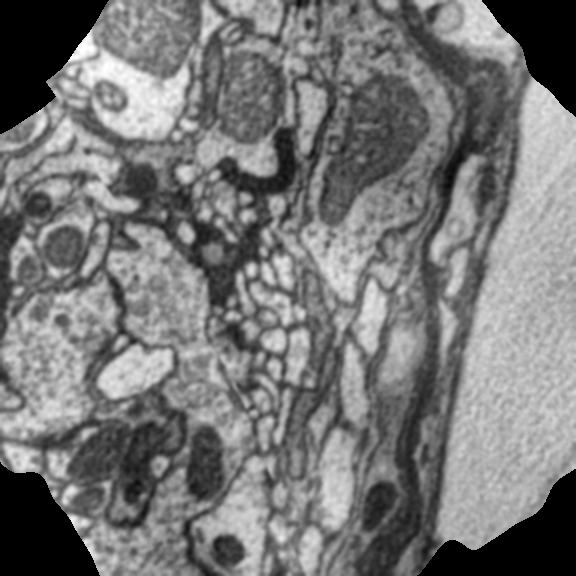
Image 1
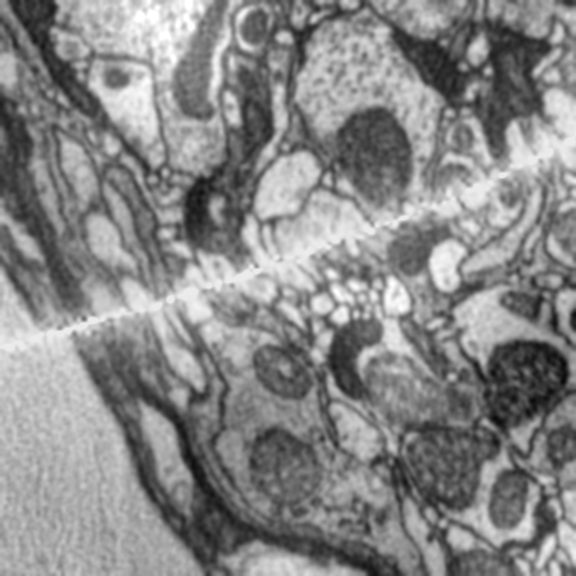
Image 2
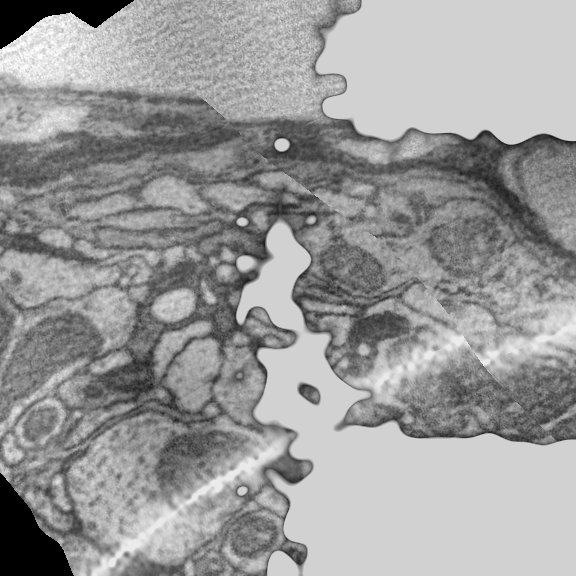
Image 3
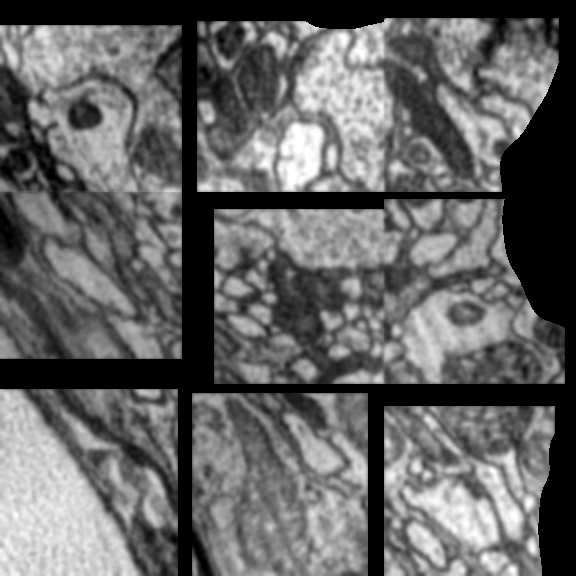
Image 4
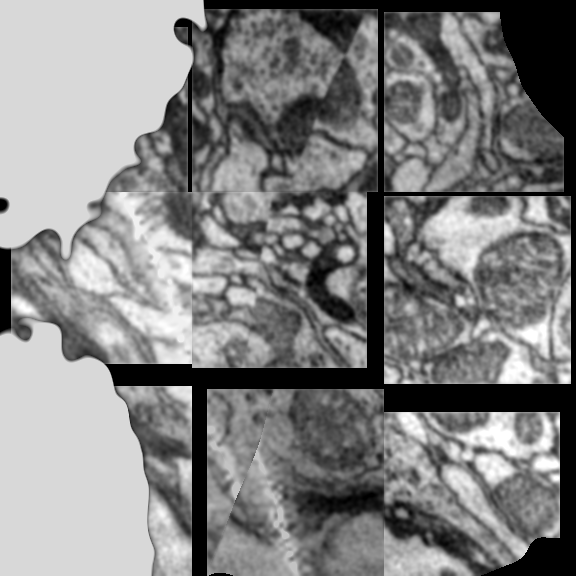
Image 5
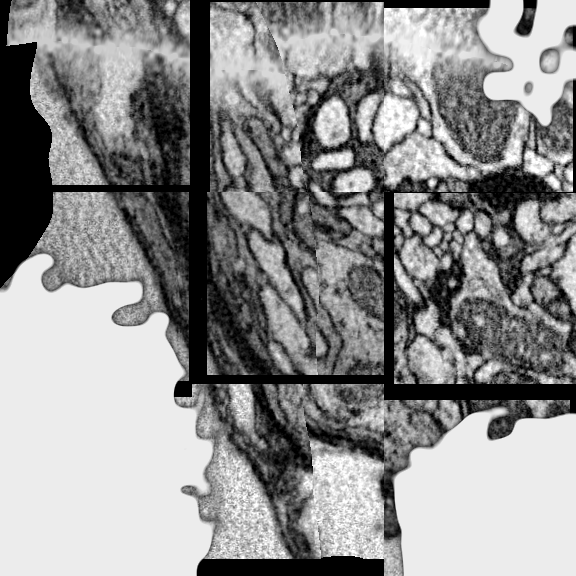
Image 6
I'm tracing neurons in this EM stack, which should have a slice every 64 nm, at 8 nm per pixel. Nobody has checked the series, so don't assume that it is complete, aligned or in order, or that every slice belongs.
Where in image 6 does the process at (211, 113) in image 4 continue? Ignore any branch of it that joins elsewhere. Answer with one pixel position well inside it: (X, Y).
(363, 59)

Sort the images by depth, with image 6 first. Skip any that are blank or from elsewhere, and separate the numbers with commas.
6, 3, 2, 5, 1, 4

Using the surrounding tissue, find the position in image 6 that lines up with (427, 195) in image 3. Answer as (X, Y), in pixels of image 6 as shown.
(295, 402)

